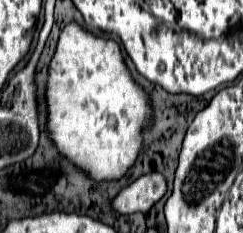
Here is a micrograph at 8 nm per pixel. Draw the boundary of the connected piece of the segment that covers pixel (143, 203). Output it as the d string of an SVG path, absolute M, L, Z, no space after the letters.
M148 173L138 177L134 183L124 187L112 201L112 209L130 215L136 211L146 213L166 193L166 181L160 173Z

